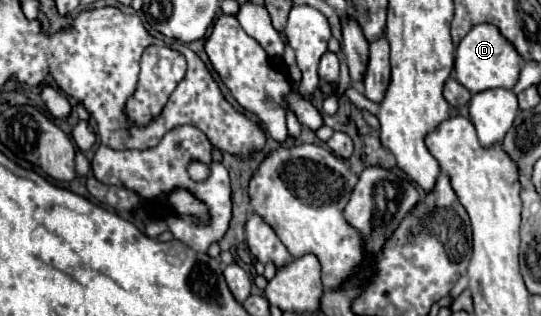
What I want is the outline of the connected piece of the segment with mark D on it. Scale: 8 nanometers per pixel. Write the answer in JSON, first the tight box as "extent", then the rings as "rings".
{"extent":[454,23,522,93],"rings":[[[482,23],[472,27],[472,31],[460,41],[454,59],[454,75],[458,83],[462,83],[472,93],[480,93],[494,87],[512,89],[518,81],[522,63],[522,55],[514,51],[514,45],[498,31],[498,27],[494,27],[492,23]]]}

